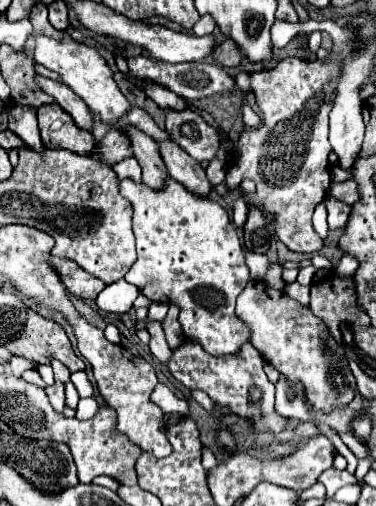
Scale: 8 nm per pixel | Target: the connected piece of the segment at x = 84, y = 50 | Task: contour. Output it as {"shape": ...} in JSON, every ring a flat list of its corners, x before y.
{"shape":[[68,34,64,36,62,42,52,40,48,36,36,36,36,52,34,58,38,64,58,72,64,78,64,84,70,86,90,108,92,114,96,114,104,124,116,124,122,116,126,116,132,108,132,104,126,100,126,96,120,92,120,88,116,86,112,72,108,68,108,64,104,62,104,58,90,46,80,44,76,40,72,40]]}

